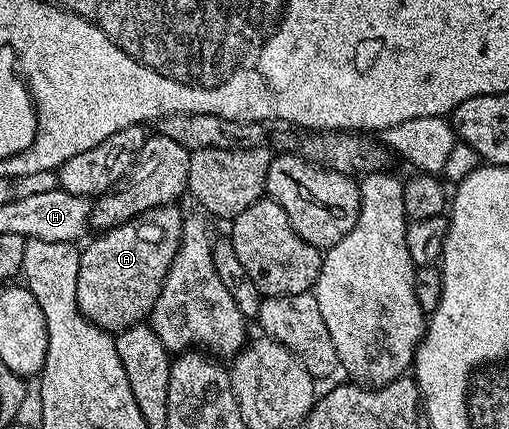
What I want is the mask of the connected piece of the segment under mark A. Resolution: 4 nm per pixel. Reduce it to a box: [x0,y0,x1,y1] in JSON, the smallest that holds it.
[77,205,184,333]

